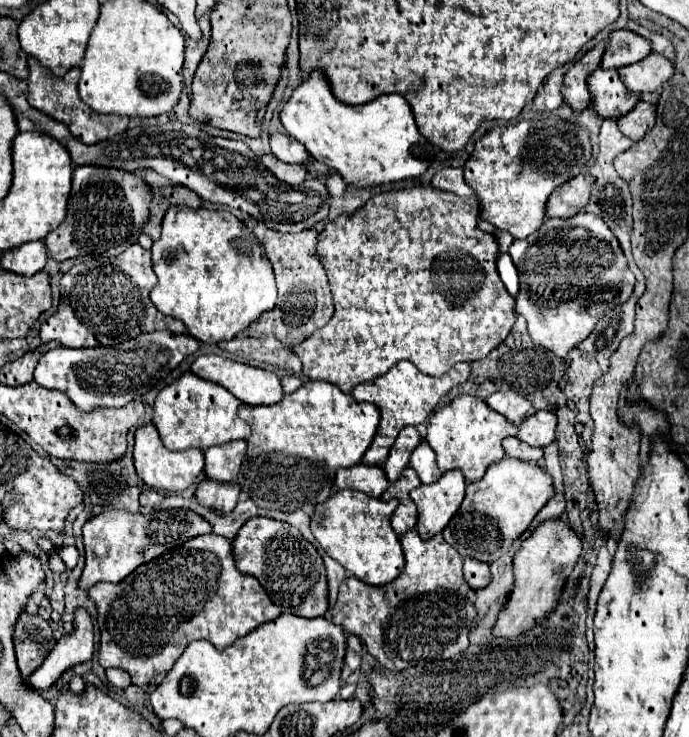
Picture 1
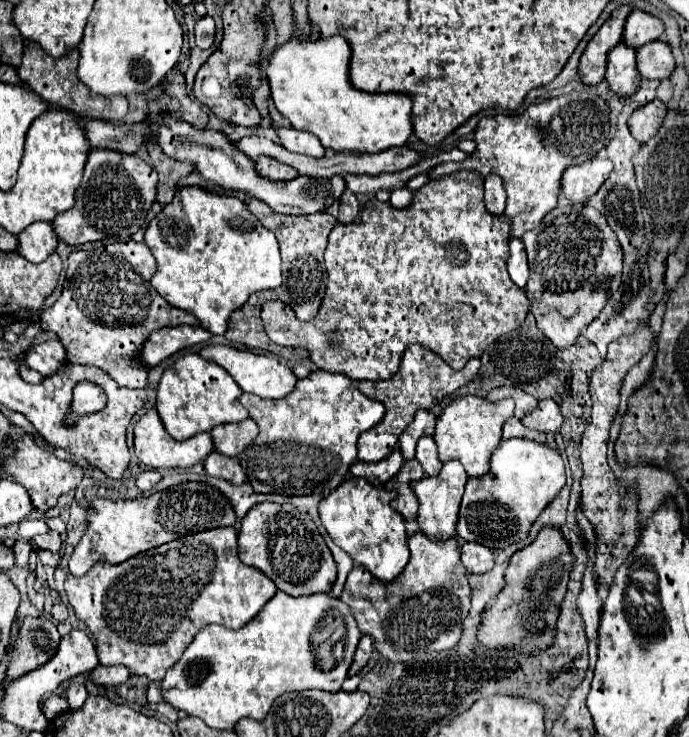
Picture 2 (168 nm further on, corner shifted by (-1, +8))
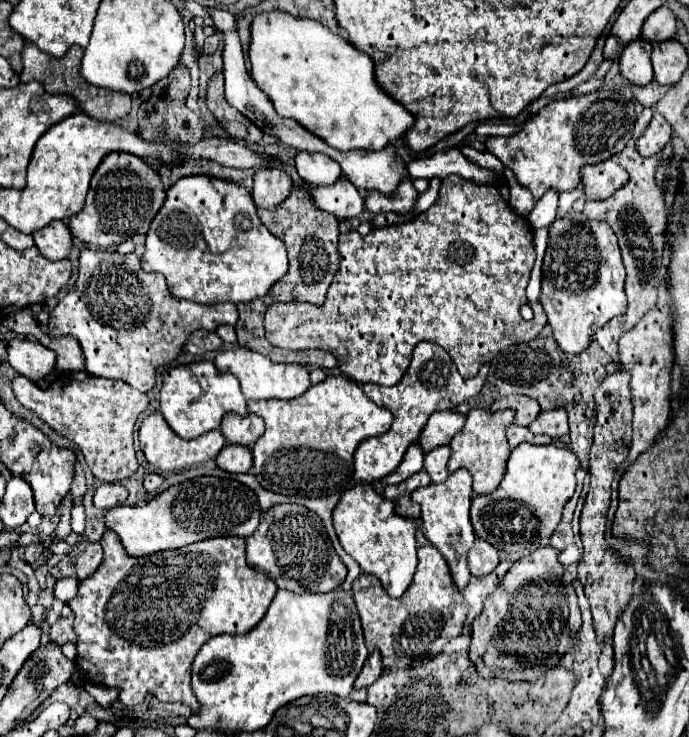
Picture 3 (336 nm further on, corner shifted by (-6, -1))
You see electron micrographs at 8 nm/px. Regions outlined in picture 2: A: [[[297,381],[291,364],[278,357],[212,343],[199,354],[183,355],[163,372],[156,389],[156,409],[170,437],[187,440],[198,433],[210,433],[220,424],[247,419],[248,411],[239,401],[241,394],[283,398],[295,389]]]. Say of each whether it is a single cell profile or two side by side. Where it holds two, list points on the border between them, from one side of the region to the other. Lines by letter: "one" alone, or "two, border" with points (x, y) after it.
A: two, border (198, 354), (220, 365), (233, 378), (243, 393)

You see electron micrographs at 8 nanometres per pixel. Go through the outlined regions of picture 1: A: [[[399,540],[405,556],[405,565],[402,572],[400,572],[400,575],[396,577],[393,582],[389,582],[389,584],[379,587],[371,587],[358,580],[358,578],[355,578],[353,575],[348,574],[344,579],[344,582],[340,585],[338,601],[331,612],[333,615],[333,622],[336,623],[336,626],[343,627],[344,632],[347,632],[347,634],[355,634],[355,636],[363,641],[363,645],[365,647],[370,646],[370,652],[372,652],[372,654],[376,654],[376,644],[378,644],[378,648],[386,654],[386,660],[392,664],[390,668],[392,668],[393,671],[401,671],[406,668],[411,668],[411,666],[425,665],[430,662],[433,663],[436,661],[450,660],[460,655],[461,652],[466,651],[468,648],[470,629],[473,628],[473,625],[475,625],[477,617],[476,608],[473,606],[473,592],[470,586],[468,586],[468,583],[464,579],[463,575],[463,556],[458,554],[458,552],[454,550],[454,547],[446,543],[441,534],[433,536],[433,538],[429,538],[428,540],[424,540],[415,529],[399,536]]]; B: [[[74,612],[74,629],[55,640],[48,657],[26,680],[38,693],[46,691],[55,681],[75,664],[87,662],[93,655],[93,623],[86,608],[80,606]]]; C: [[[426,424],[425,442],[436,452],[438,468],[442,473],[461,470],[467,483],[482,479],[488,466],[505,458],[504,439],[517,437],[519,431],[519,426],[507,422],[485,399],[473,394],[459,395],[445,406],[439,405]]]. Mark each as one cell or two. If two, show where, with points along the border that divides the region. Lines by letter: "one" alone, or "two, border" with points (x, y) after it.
A: one
B: one
C: one

